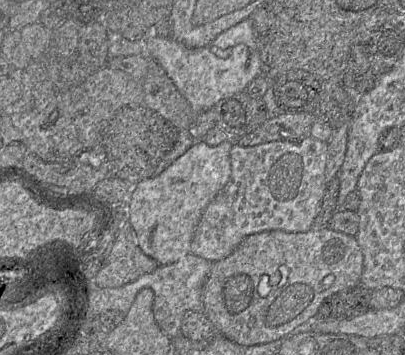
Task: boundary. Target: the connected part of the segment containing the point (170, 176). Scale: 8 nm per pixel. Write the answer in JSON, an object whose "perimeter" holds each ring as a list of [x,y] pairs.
{"perimeter":[[[203,139],[197,140],[162,173],[133,185],[126,201],[117,204],[133,229],[136,245],[159,265],[175,263],[191,252],[191,242],[203,213],[231,177],[230,150],[233,144],[233,140],[227,140],[217,146],[210,146]]]}

